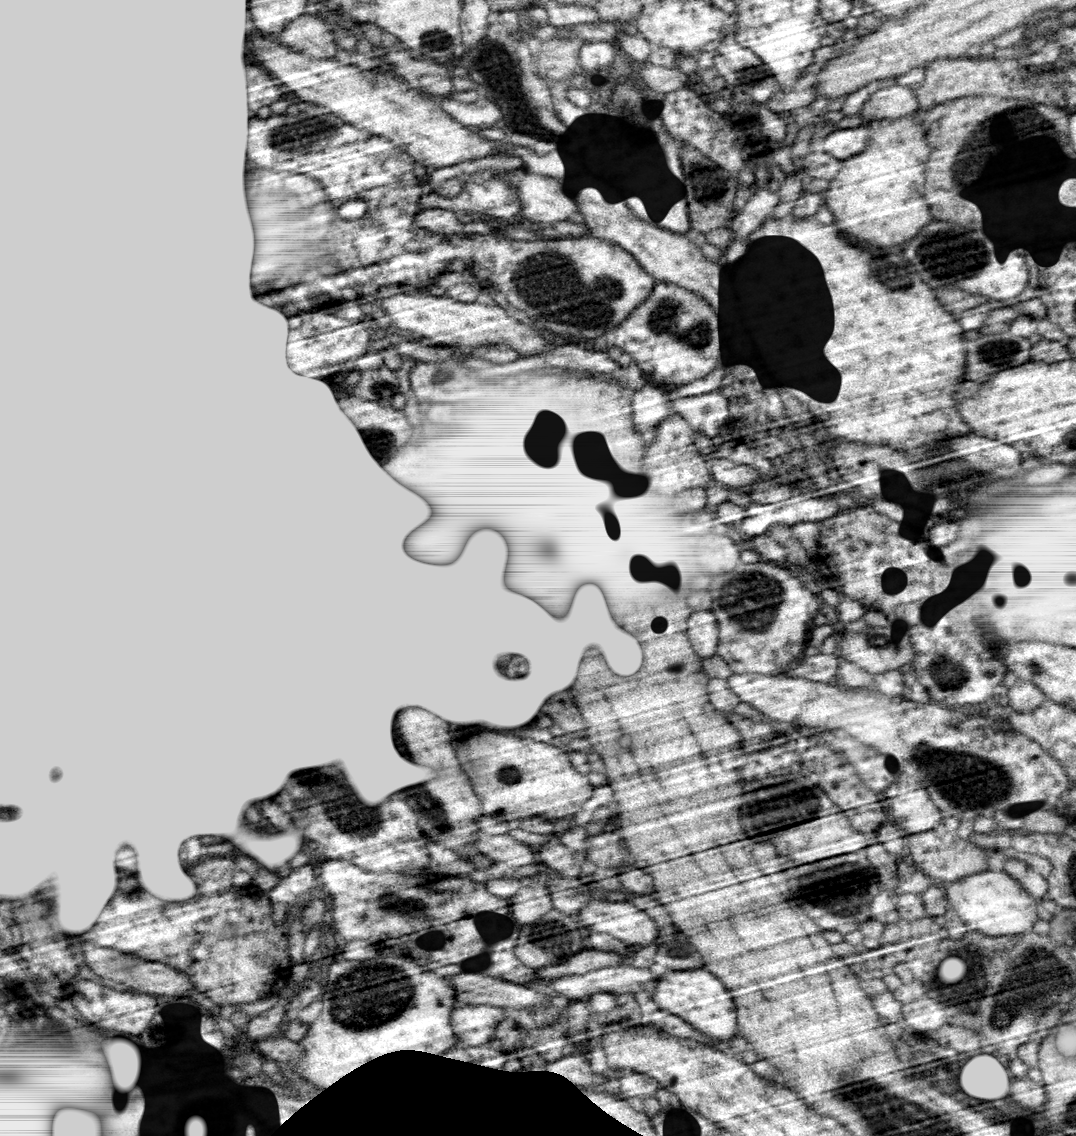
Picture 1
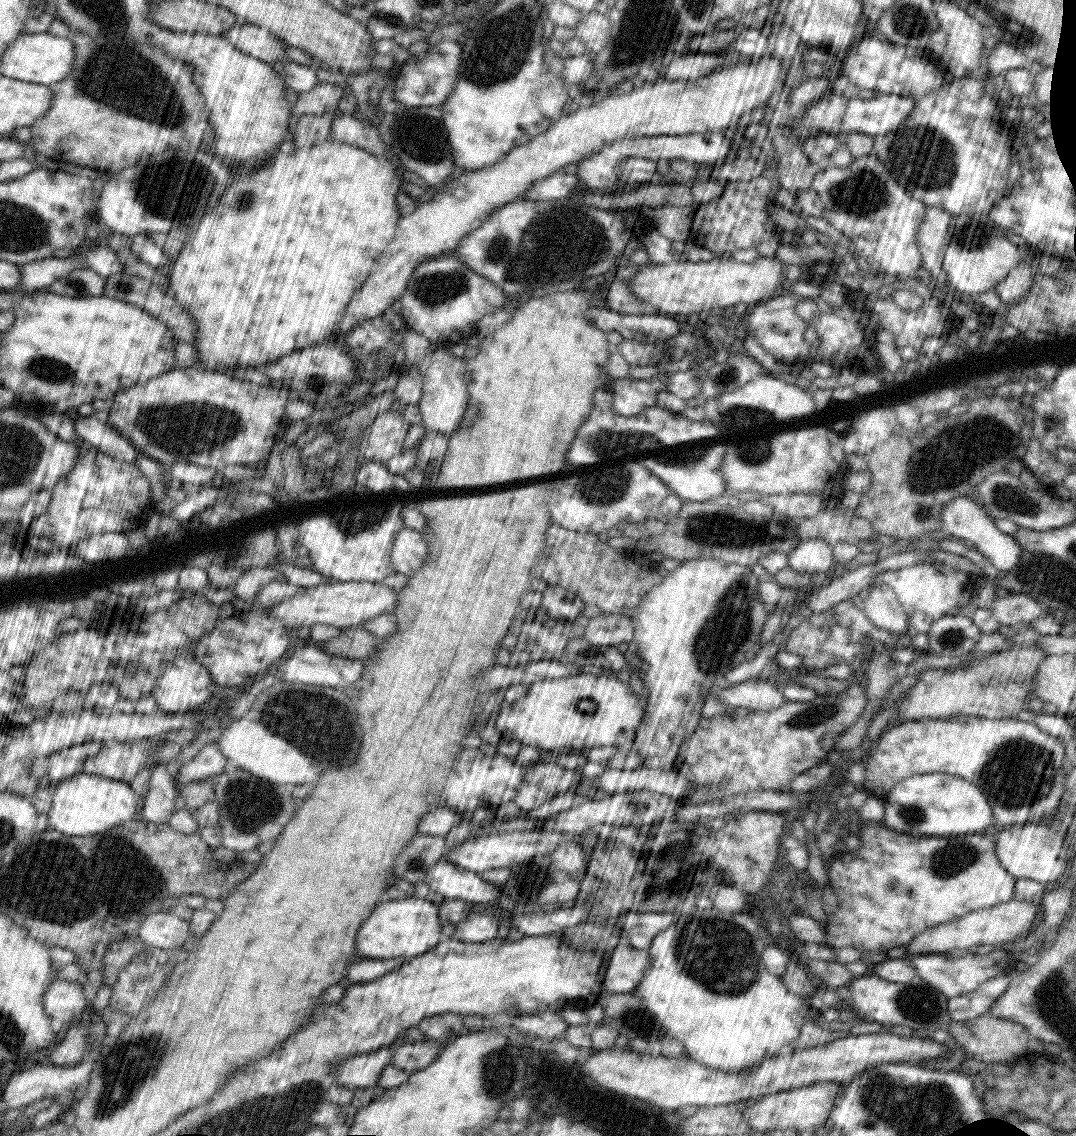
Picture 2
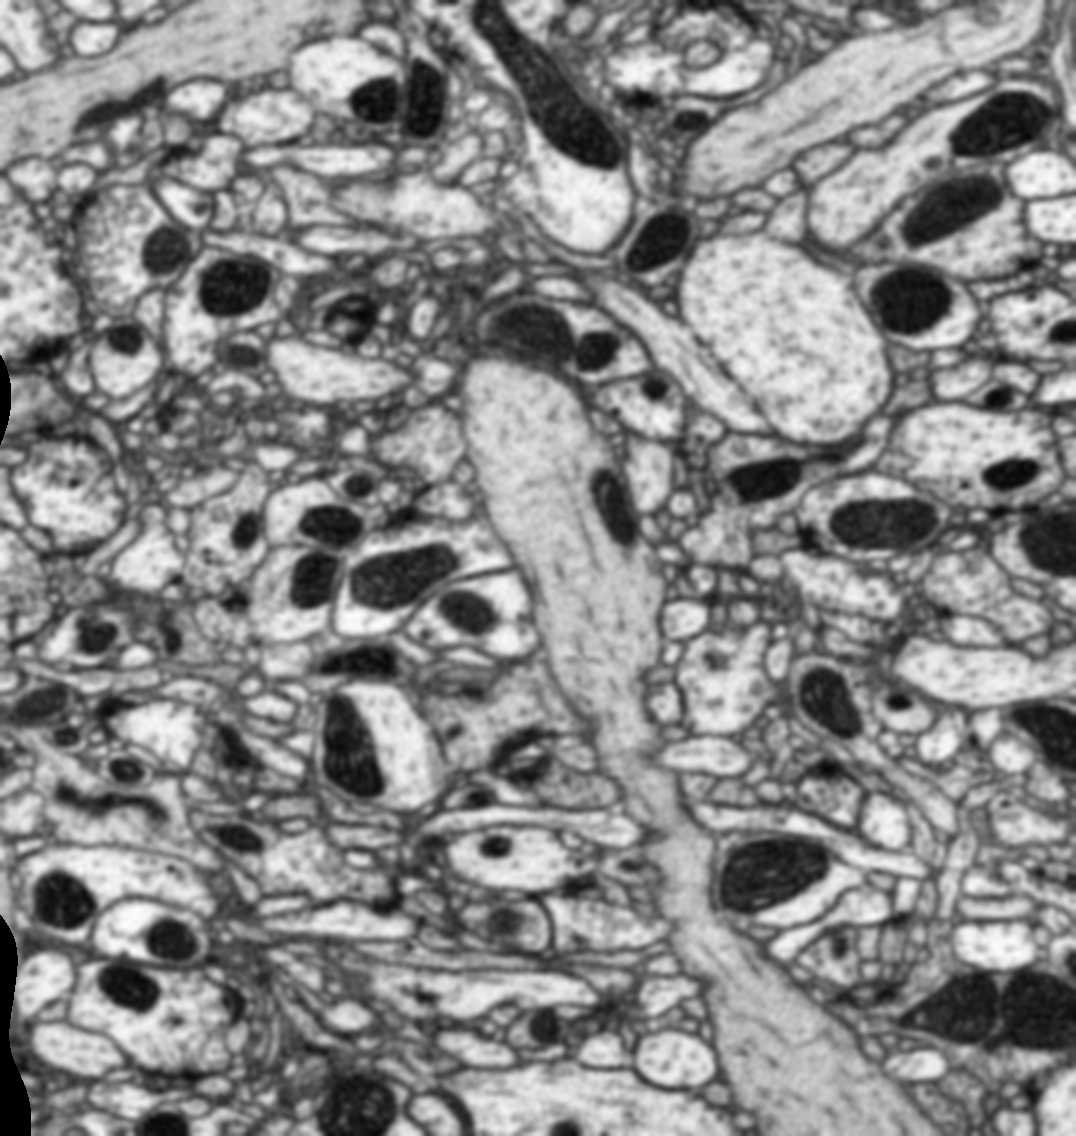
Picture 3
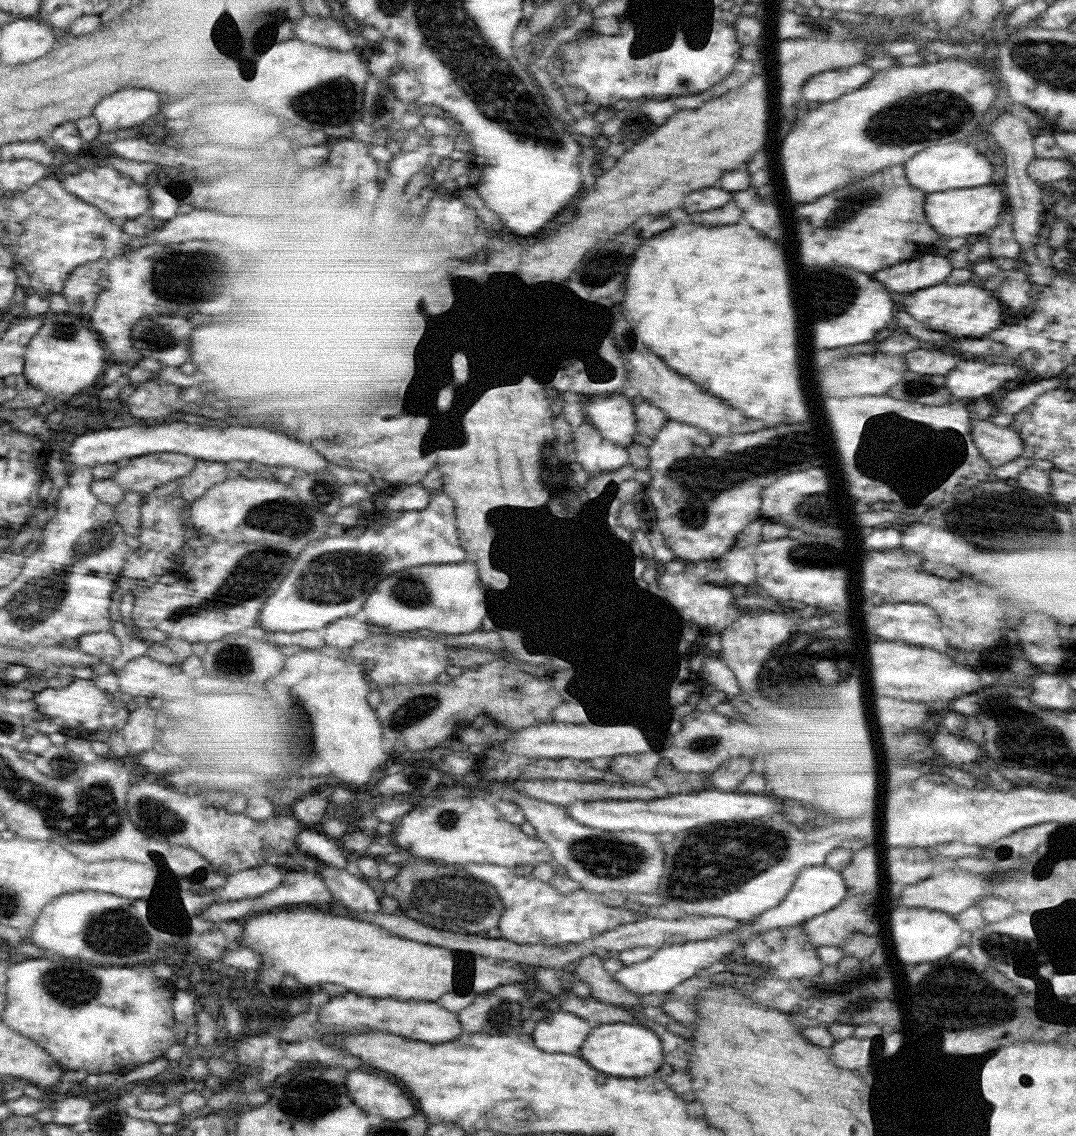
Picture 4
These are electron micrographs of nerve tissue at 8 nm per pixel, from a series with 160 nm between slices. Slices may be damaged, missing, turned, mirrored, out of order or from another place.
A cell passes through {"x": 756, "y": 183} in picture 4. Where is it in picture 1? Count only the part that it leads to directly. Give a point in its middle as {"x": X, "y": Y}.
{"x": 891, "y": 103}

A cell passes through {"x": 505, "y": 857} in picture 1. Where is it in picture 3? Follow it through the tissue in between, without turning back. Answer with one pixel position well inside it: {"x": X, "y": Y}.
{"x": 346, "y": 920}

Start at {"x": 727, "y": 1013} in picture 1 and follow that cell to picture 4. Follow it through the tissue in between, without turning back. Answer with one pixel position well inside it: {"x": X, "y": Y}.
{"x": 624, "y": 1051}

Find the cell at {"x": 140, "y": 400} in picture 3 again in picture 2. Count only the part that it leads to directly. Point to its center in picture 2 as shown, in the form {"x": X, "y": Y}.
{"x": 932, "y": 237}

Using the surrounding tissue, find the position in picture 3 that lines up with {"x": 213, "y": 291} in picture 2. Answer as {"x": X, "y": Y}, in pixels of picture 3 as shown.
{"x": 870, "y": 396}

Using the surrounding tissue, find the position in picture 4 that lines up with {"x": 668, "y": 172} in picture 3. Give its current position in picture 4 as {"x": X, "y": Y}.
{"x": 627, "y": 176}

